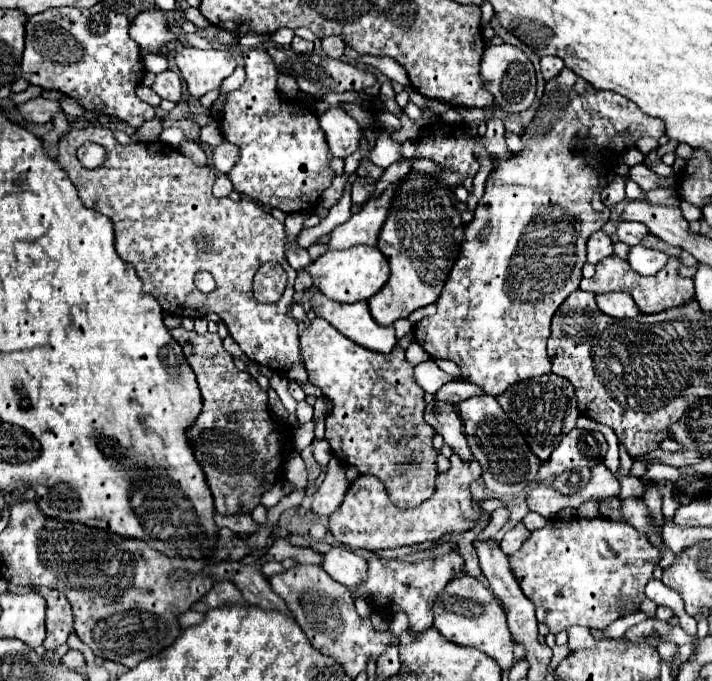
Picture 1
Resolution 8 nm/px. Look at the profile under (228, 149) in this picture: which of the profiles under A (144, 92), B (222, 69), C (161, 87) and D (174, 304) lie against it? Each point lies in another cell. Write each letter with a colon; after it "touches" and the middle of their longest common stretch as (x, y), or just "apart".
A: apart
B: apart
C: apart
D: touches (213, 167)

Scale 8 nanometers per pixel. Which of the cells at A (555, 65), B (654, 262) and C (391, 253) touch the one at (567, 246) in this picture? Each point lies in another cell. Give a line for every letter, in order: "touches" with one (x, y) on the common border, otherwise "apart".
A: touches (556, 75)
B: apart
C: touches (453, 265)

